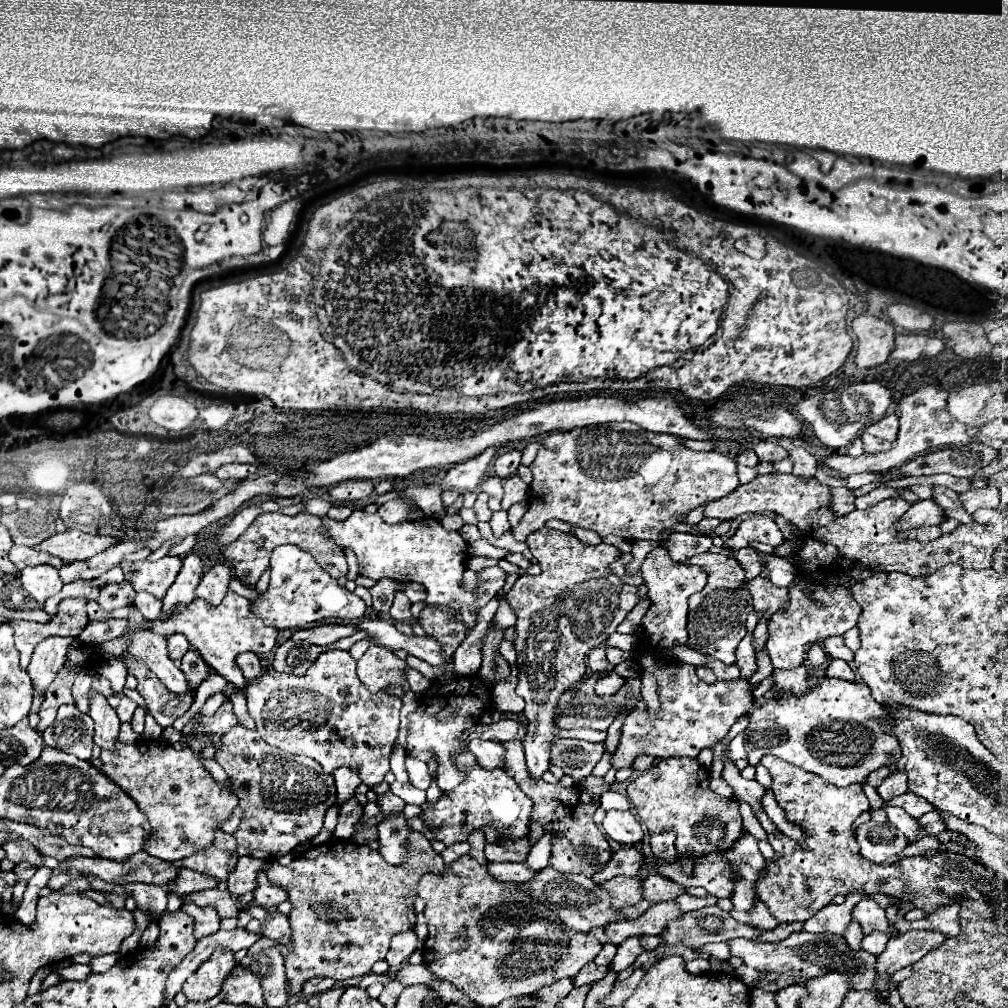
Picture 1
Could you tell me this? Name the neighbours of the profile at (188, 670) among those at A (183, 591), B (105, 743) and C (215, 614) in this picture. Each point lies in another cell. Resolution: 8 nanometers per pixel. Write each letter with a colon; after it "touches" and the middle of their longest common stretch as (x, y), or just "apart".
A: apart
B: apart
C: touches (202, 658)

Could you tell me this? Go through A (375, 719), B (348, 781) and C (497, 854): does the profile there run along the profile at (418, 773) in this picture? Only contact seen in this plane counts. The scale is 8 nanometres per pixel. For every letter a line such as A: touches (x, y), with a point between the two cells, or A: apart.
A: apart
B: apart
C: apart

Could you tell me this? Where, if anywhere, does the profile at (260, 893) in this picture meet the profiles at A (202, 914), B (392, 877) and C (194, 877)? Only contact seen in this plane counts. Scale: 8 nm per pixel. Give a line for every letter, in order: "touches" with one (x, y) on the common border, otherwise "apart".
A: apart
B: touches (277, 885)
C: apart

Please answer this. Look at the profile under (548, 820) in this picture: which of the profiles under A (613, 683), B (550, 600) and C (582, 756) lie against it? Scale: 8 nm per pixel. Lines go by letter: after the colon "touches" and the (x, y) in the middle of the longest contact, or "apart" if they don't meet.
A: apart
B: touches (526, 763)
C: touches (583, 778)

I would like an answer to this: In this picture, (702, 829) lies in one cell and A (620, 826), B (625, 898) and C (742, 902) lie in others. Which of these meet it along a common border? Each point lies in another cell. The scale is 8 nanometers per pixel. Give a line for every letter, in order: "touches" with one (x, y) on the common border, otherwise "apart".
A: touches (638, 818)
B: apart
C: touches (708, 855)

